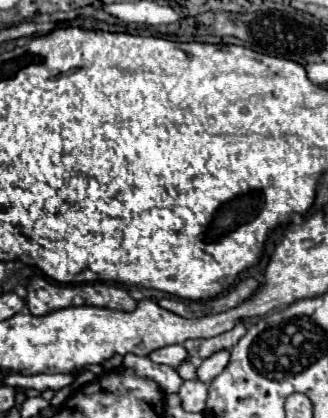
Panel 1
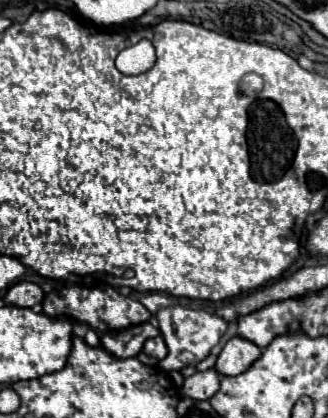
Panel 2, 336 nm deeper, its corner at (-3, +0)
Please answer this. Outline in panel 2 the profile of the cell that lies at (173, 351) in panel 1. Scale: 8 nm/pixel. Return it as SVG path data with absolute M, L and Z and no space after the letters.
M153 337L153 339L147 339L145 345L143 345L143 353L149 355L149 357L155 357L157 361L165 359L167 357L167 345L163 341L163 337Z

